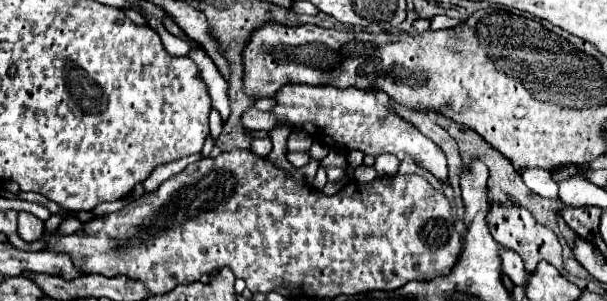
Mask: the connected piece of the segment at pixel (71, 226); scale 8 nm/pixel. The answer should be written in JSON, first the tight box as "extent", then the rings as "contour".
{"extent":[57,217,83,235],"contour":[[[69,217],[68,219],[65,219],[63,223],[59,226],[57,229],[57,232],[61,235],[69,235],[76,233],[83,228],[83,223],[79,220],[75,219],[74,217]]]}

